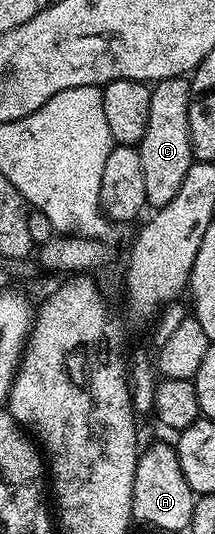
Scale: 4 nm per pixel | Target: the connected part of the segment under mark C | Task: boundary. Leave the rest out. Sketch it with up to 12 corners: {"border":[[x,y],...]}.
{"border":[[190,84],[151,85],[138,145],[146,198],[166,206],[194,161]]}

